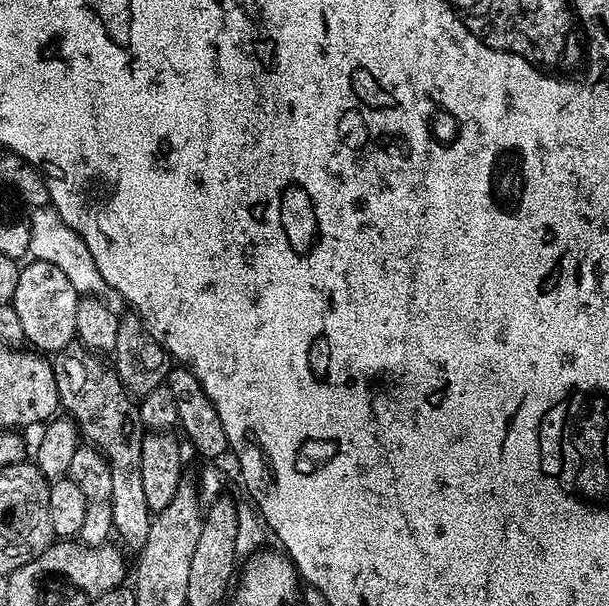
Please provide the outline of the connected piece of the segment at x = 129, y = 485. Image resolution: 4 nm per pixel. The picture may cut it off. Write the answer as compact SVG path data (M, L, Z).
M71 345L53 356L54 376L61 410L78 426L78 434L106 458L112 473L109 497L117 542L127 552L136 553L148 541L152 512L144 494L140 470L140 449L144 426L139 404L126 392L113 366L101 354Z

